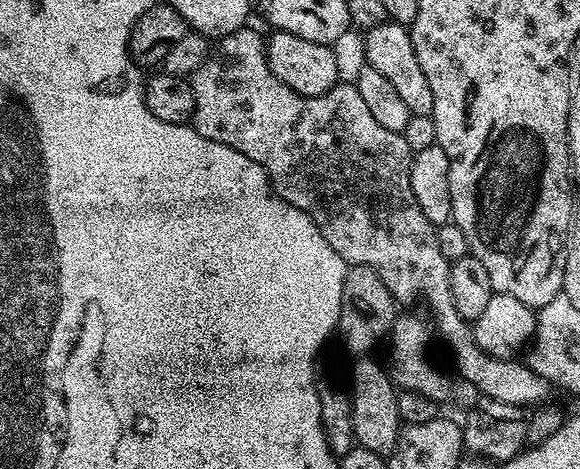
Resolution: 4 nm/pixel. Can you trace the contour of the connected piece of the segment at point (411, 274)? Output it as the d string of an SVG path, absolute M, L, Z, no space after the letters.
M238 29L233 34L227 34L224 38L219 39L211 47L210 53L201 66L190 75L192 91L194 92L194 112L192 113L194 129L202 136L206 136L206 140L226 144L230 148L242 152L242 156L250 156L250 160L254 160L254 164L258 164L267 172L273 190L282 200L286 200L294 208L298 208L312 217L314 224L322 232L322 236L326 236L326 244L330 244L330 248L334 248L334 252L338 252L341 260L348 266L372 266L378 272L382 284L386 284L386 288L390 288L392 297L396 299L397 303L404 304L404 302L414 301L415 298L424 298L425 304L432 309L432 314L436 317L435 333L437 330L448 341L449 348L456 353L457 375L461 379L469 381L470 384L474 384L480 396L485 399L488 397L492 402L501 402L504 406L532 406L531 408L536 408L547 403L544 401L547 400L548 389L550 389L548 379L535 374L523 361L516 362L517 360L512 358L492 358L482 348L478 348L475 340L472 339L469 319L463 318L458 312L458 308L454 308L454 296L450 296L450 280L448 279L450 264L438 248L437 227L432 226L426 220L426 216L422 216L422 208L418 208L418 200L414 200L414 192L410 188L410 164L414 150L413 147L408 147L407 137L398 132L390 132L390 128L382 128L382 124L378 124L378 120L374 120L374 115L366 109L366 104L362 101L362 96L358 96L355 85L337 84L329 94L307 98L294 92L286 84L282 84L282 80L278 80L278 76L274 76L274 72L268 67L265 39L263 37L260 39L258 31L248 29Z

